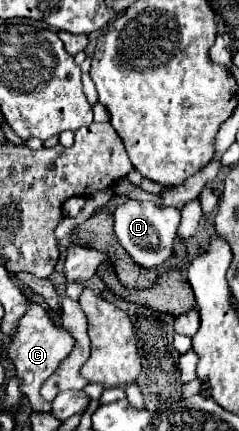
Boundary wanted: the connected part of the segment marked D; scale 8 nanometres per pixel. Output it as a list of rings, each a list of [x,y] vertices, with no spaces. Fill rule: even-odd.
[[[126,200],[122,206],[114,210],[114,234],[122,244],[122,248],[130,254],[134,264],[142,268],[154,268],[172,256],[172,242],[178,224],[180,224],[180,210],[166,206],[160,208],[152,202]]]

